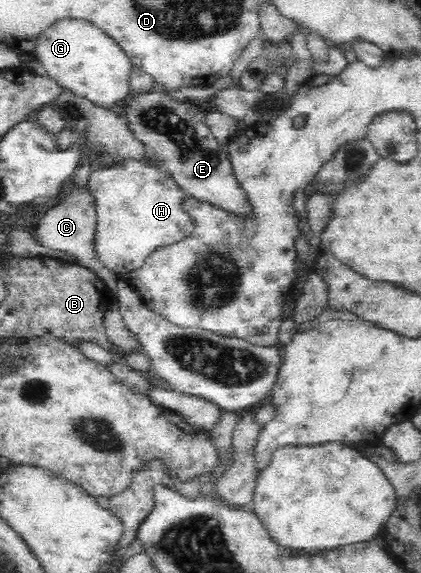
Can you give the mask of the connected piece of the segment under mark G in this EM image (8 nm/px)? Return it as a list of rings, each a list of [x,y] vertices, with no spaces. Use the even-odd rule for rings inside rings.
[[[69,18],[56,21],[38,35],[31,49],[47,75],[77,97],[109,108],[115,104],[122,105],[130,95],[131,60],[114,39],[89,21]]]

